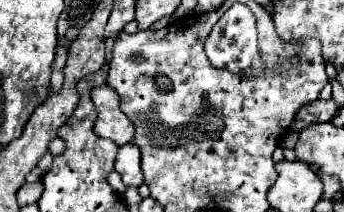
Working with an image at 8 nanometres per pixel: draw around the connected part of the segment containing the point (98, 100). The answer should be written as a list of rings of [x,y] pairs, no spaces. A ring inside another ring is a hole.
[[[99,86],[91,90],[91,100],[97,108],[97,122],[95,122],[95,134],[99,138],[113,140],[117,146],[123,146],[131,142],[133,138],[133,124],[131,120],[121,112],[119,108],[119,98],[113,88],[109,86]]]

